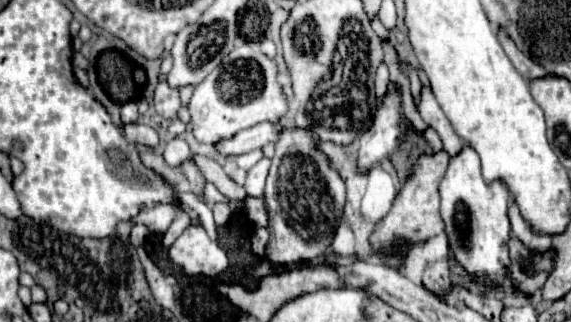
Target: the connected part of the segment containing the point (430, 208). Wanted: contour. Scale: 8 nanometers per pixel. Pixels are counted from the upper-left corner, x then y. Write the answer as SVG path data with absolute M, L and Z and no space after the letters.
M444 150L434 154L420 154L416 164L412 166L410 176L402 184L402 190L392 206L392 210L378 222L376 232L370 240L374 240L374 248L384 248L384 252L390 252L388 246L390 240L406 238L406 246L412 246L416 242L428 240L440 232L444 232L444 220L440 216L440 196L438 196L438 180L442 180L442 172L448 164L448 154Z

